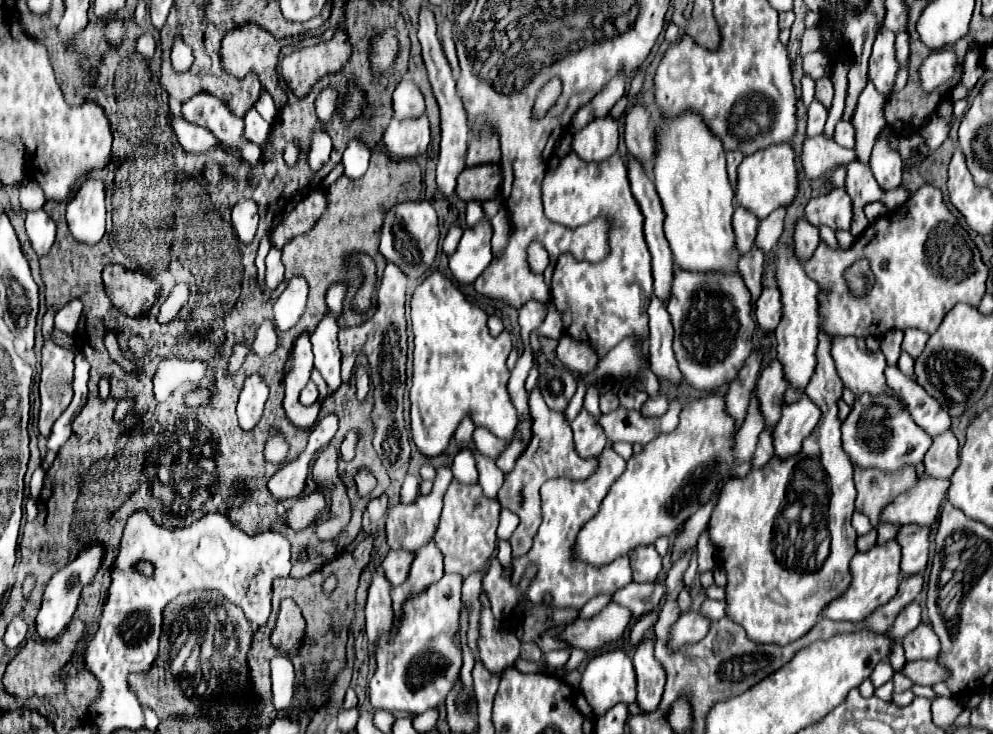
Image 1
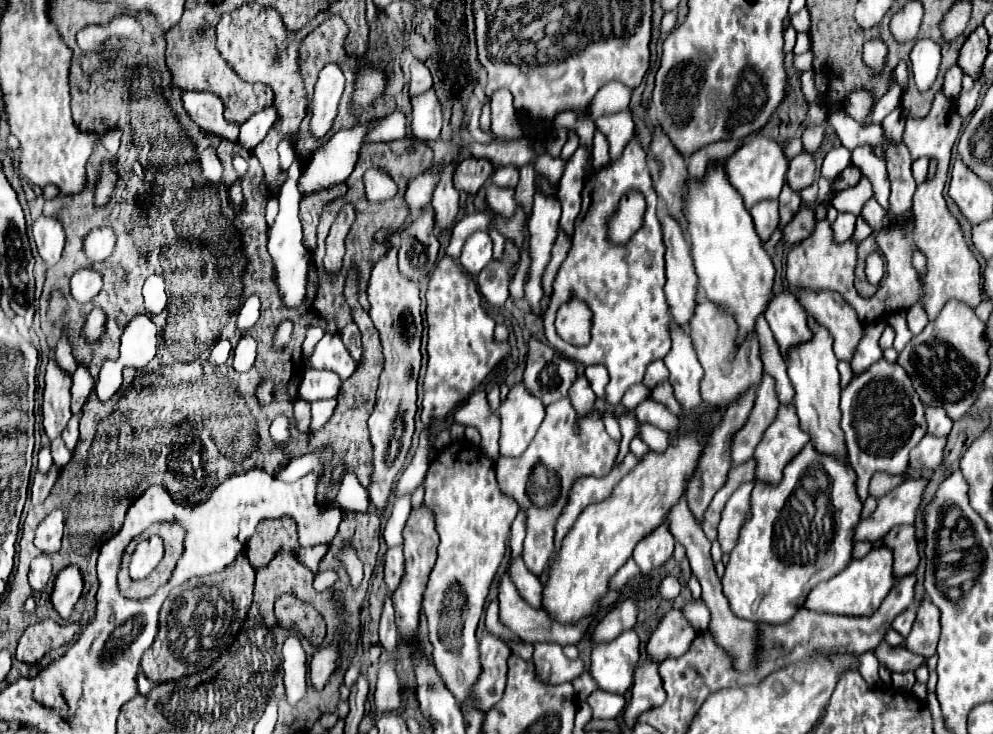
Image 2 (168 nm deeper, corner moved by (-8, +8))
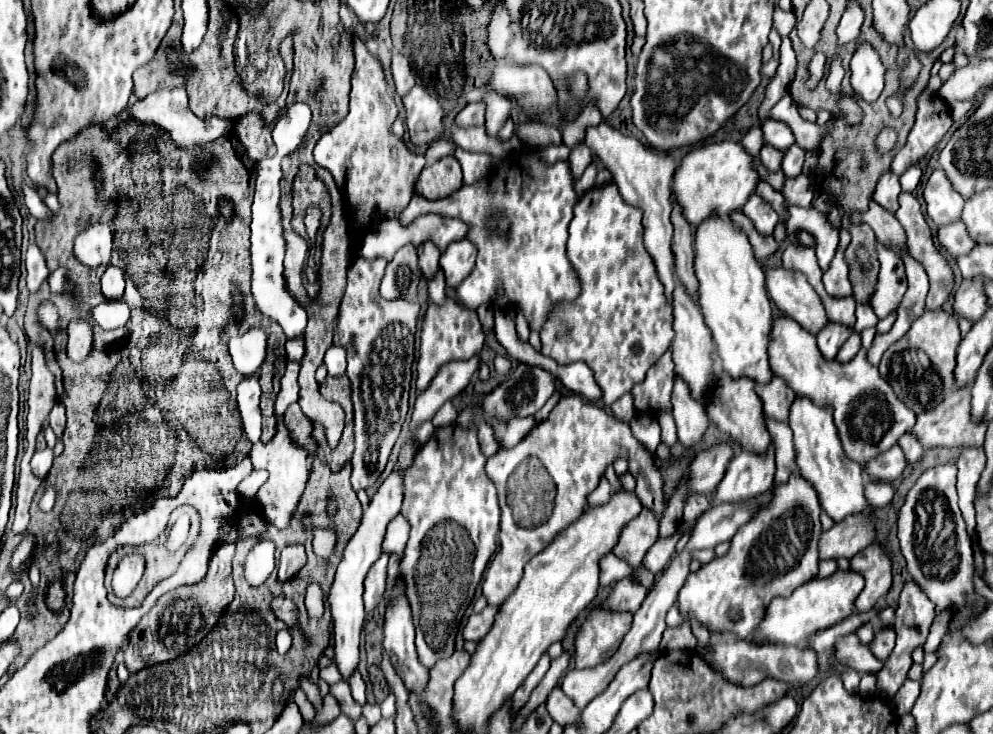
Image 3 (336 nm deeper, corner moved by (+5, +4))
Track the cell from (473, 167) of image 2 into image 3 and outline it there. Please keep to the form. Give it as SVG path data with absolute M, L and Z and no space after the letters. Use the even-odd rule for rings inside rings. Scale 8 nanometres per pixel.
M444 156L420 172L414 190L426 200L438 200L442 196L450 196L460 186L462 186L462 170L458 160L454 156Z

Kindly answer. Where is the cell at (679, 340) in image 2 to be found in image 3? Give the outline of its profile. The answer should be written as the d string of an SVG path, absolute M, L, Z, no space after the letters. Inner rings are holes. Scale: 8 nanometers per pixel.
M676 378L676 382L674 382L672 406L674 406L672 414L674 414L676 426L678 426L678 440L686 448L696 446L704 438L710 420L708 420L702 404L692 400L692 396L686 388L686 382L680 378Z

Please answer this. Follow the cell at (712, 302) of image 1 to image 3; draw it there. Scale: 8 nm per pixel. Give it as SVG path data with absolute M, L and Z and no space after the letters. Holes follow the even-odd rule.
M722 374L718 380L718 386L714 388L710 408L706 412L708 412L710 422L714 422L726 436L730 436L734 442L738 442L742 446L742 450L746 450L746 452L764 454L766 448L772 444L770 432L766 432L762 400L758 398L758 394L754 390L752 380L746 380L746 378L730 380L726 374Z

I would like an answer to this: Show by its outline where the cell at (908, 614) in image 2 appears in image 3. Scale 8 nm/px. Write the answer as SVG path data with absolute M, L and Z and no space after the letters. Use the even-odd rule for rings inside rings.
M892 628L886 630L876 630L874 640L870 642L870 650L874 656L878 656L878 660L886 662L886 656L890 656L890 652L894 650L894 640L896 640L896 632Z

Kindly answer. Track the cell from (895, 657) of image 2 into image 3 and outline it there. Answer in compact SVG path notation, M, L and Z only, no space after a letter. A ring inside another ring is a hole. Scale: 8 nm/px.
M856 634L842 636L842 640L834 644L834 660L856 670L858 674L868 674L868 672L876 674L882 668L882 662L874 658L868 646L858 642Z

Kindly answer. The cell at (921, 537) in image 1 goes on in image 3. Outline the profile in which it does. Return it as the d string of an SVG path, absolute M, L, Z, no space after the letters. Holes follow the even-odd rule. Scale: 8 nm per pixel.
M870 544L850 560L850 570L862 574L866 580L866 586L854 604L856 610L868 612L876 608L880 604L878 600L886 596L892 584L892 564L888 554L880 546Z

